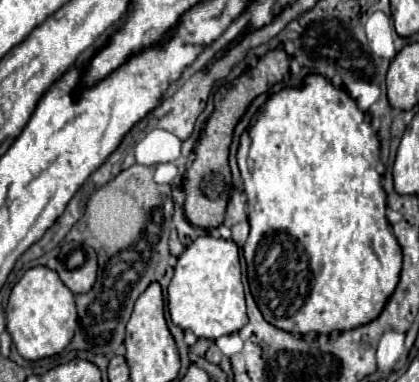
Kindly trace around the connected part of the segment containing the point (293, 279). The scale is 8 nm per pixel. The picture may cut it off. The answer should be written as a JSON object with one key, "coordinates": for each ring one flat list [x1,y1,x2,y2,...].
{"coordinates":[[309,74,303,78,301,86,279,90,267,98,263,108,259,108,255,122,241,135,236,157,239,170,241,170,241,178,245,184,249,224,251,224,249,238,243,248,245,260,247,260,247,280,249,280,251,294,263,318,281,330,299,332,299,334,333,332,333,330,343,332,343,330,357,328,377,318,377,312,381,312,381,308,385,306,385,300,393,294,393,288,397,286,399,272,401,272,401,248,385,218,387,194,381,186,381,174,377,170,379,168,379,138,371,128,367,112,359,110,357,102,347,94,347,90,335,88,331,80,327,80,321,74]]}

